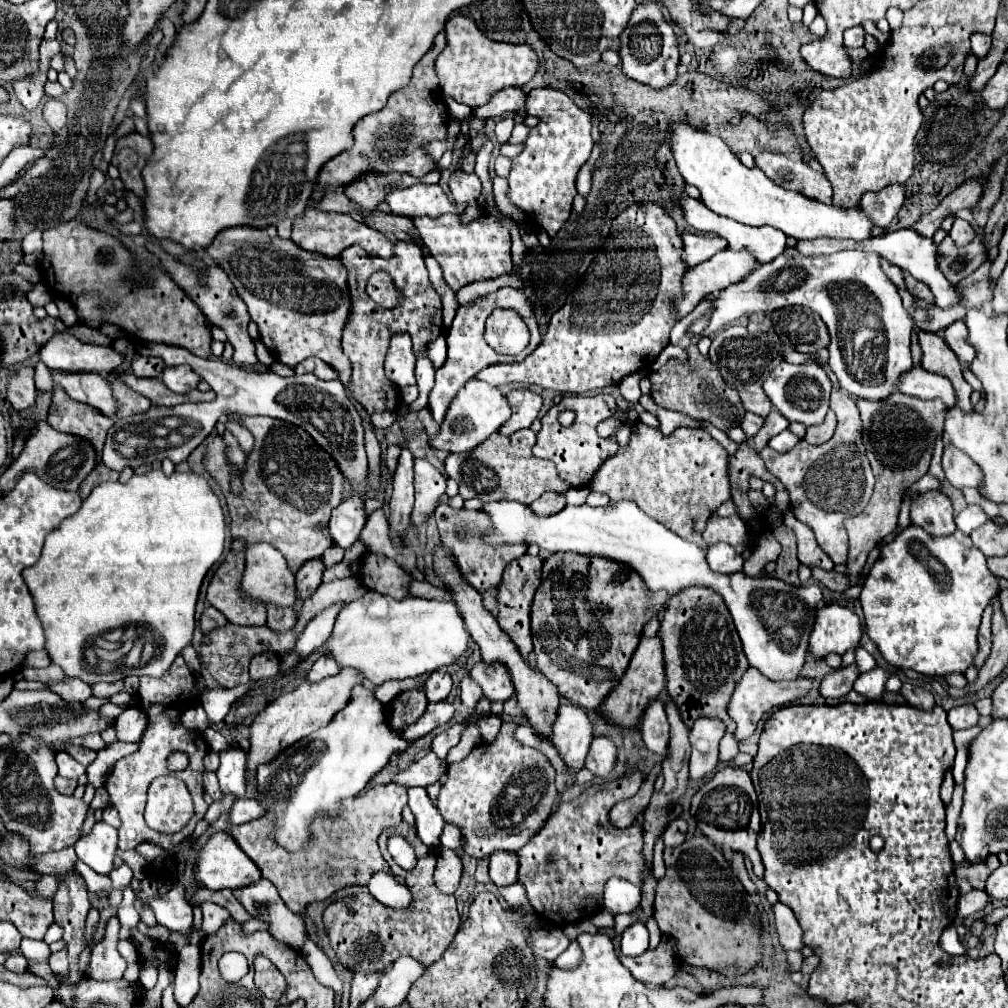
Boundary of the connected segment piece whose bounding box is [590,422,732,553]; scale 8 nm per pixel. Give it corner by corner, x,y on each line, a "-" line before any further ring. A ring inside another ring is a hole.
636,422
628,448
618,450
614,458
606,460
590,486
592,490
606,492
610,500
634,500
648,516
688,542
698,542
706,553
708,545
701,537
702,522
732,498
728,466
728,452
704,430
676,428
670,436
662,436
660,430

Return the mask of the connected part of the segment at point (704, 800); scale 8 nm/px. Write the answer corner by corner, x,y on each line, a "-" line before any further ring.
724,768
714,774
692,798
692,816
706,838
710,838
716,846
728,846
734,852
742,852
750,858
756,876
762,878
764,866
756,848
756,838
760,832
760,814
758,814
758,798
752,786
748,772
742,768

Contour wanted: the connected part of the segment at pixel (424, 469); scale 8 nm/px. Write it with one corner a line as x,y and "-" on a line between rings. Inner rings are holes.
416,458
414,488
415,502
410,522
412,526
422,526
440,504
440,496
446,492
446,478
426,458

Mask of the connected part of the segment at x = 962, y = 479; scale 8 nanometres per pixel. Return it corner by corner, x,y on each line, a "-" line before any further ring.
944,448
944,456
942,456
942,468
946,474
946,480
962,490
962,488
982,488
984,482
984,474
982,470
970,462
970,458
966,458
966,454
962,454
960,450
950,450

